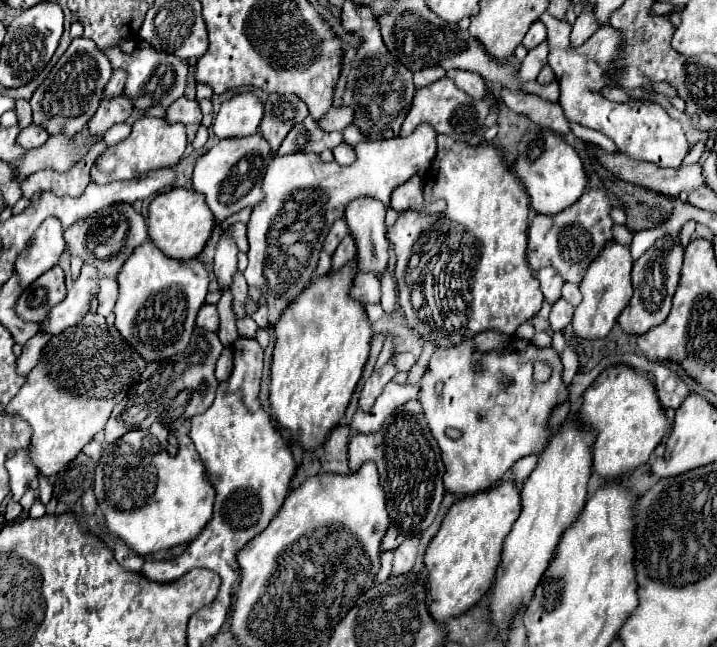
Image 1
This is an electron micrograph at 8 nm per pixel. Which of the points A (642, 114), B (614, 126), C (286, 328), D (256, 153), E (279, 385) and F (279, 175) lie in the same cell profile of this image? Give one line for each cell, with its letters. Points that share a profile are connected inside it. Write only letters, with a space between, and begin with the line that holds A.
A B
C E
D
F

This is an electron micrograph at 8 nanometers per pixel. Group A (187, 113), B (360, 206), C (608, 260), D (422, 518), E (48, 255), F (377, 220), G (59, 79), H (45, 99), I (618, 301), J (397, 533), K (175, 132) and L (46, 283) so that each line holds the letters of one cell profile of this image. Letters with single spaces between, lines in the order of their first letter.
A
B F
C I
D J
E
G H
K
L

